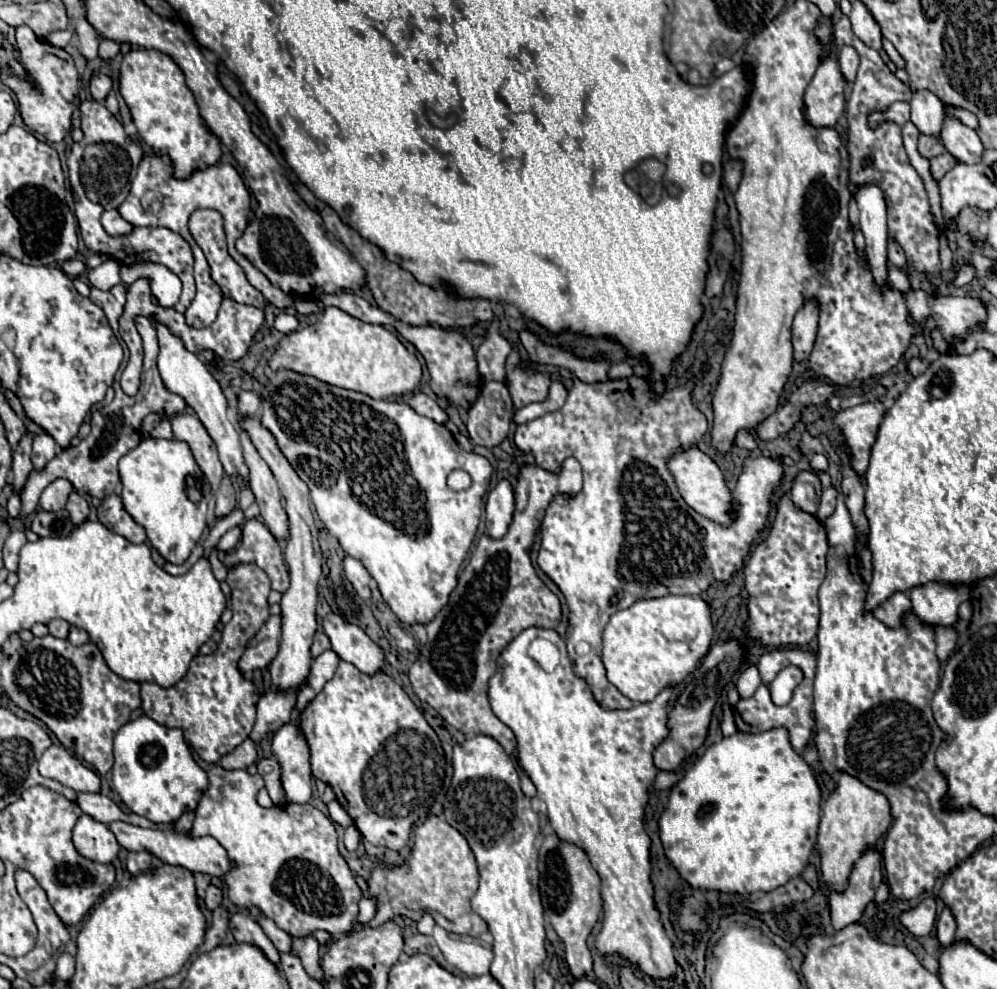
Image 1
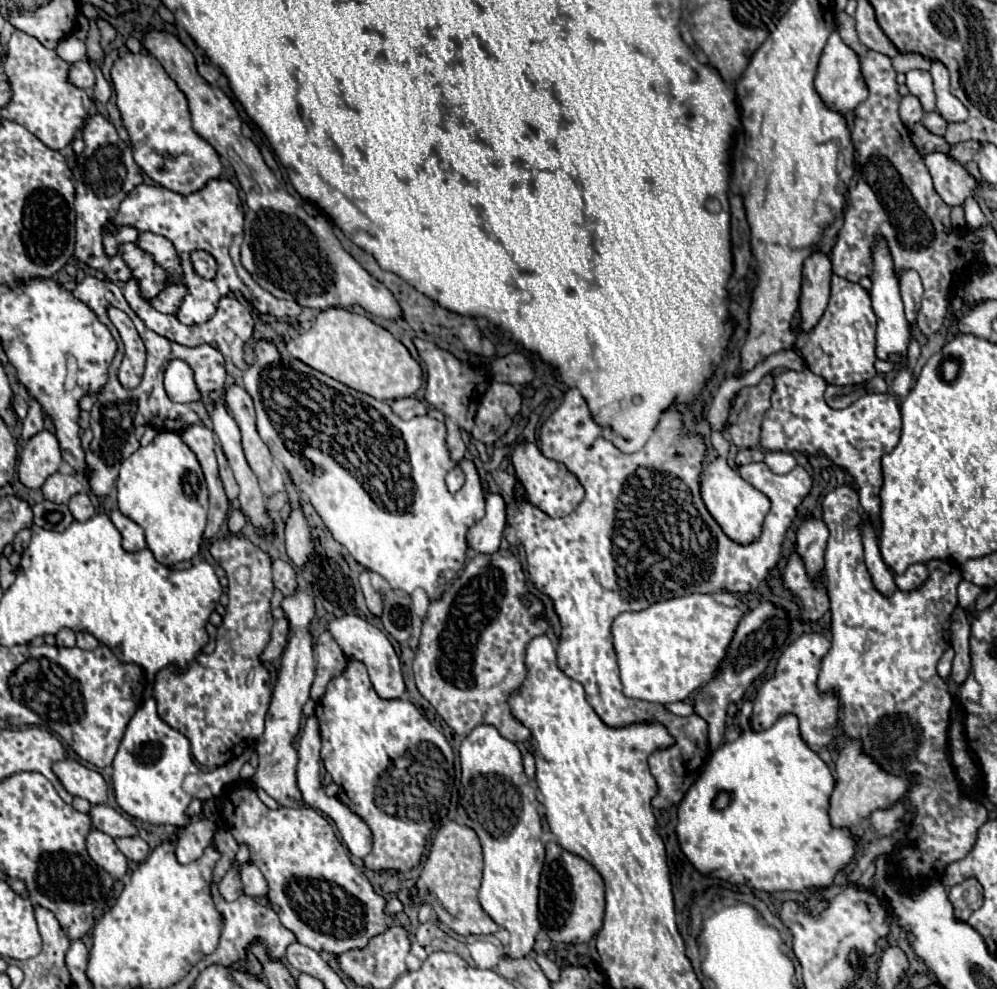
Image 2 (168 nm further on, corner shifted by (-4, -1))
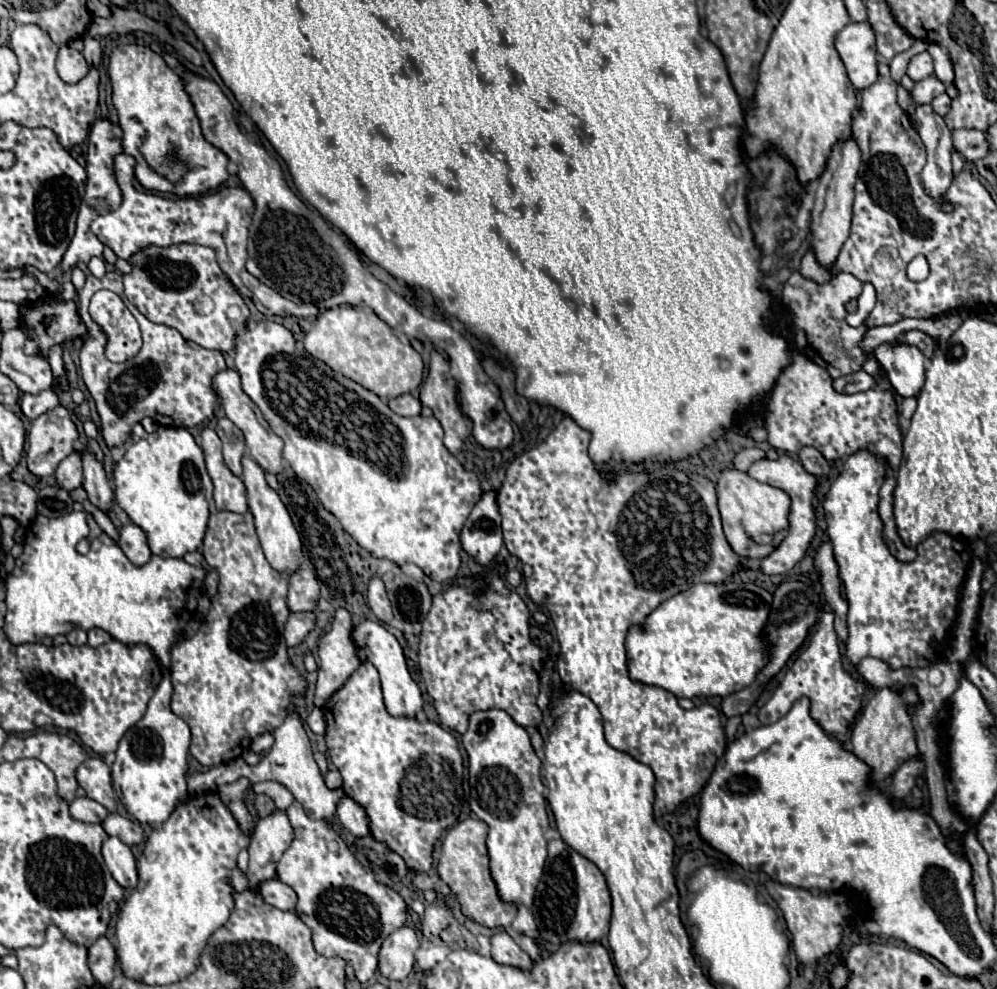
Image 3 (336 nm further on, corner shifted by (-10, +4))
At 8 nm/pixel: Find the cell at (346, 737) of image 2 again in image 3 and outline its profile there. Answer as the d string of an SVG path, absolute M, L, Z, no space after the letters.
M362 662L358 666L358 670L348 678L348 682L338 690L334 692L326 704L322 706L322 712L324 712L324 718L328 722L328 728L326 728L326 746L328 746L328 756L332 760L332 764L338 768L338 772L342 774L342 790L346 792L346 796L350 796L354 802L358 802L364 810L366 810L366 816L368 816L368 826L370 826L370 834L376 838L376 840L382 840L390 846L392 852L400 854L408 868L414 870L414 872L428 872L432 868L432 852L434 852L434 844L438 842L438 838L442 836L444 830L448 830L450 826L454 826L458 822L458 816L462 812L462 774L464 774L464 766L462 766L462 756L460 756L460 750L458 750L458 742L456 738L446 732L444 728L440 728L438 724L434 722L424 722L420 724L418 720L414 718L394 718L386 712L384 708L384 702L382 702L382 690L380 690L380 678L378 678L378 670L374 668L374 664L370 662Z

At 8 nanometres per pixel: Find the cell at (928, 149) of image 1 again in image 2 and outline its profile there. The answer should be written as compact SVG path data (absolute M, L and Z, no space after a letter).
M936 111L924 115L922 125L924 125L928 131L932 131L934 135L940 135L940 137L944 137L944 131L948 129L948 123L946 123L946 121L936 113Z

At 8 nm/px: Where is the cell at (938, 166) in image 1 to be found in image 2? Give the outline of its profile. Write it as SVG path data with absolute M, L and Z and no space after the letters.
M966 141L952 145L952 151L948 153L950 159L956 159L958 163L968 163L974 159L974 153L978 151L978 141Z

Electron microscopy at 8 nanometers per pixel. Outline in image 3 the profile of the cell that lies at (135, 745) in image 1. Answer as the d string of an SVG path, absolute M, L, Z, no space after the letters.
M164 678L154 696L148 702L148 710L140 722L136 722L120 740L116 760L112 764L112 786L128 810L128 814L140 824L158 826L166 822L178 802L188 796L186 770L188 770L188 746L190 728L170 710L172 684Z

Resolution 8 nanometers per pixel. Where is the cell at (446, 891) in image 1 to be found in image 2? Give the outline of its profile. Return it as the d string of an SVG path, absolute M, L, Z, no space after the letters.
M448 821L436 831L418 885L424 885L424 891L428 891L436 917L458 935L492 935L500 929L478 903L482 867L482 847L478 835L470 827Z

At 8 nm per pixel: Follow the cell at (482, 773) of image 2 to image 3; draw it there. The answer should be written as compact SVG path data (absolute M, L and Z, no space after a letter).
M478 710L470 714L470 726L462 736L462 746L468 752L470 770L470 808L472 812L488 824L488 854L490 870L496 882L498 894L504 902L516 902L520 906L530 906L536 886L542 876L546 860L546 838L544 830L548 826L548 812L544 800L544 784L540 778L540 758L536 756L526 728L518 726L504 710Z

